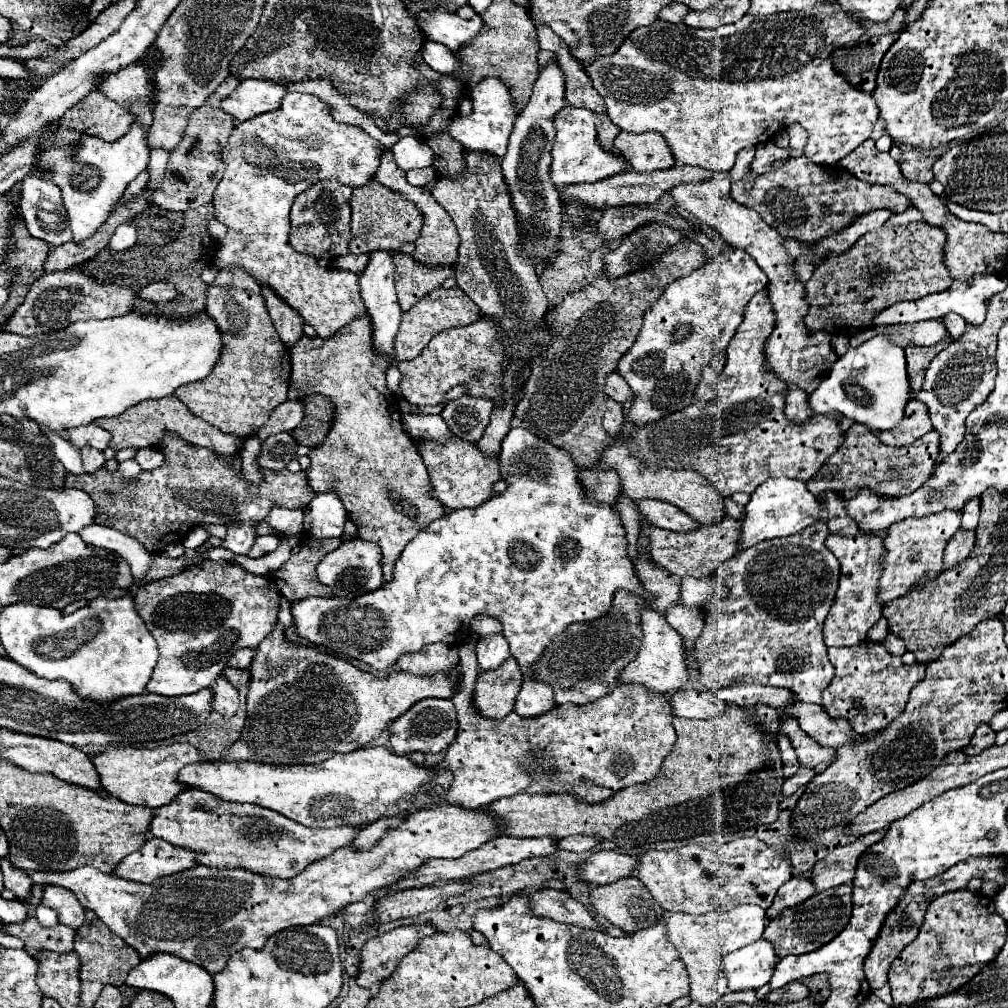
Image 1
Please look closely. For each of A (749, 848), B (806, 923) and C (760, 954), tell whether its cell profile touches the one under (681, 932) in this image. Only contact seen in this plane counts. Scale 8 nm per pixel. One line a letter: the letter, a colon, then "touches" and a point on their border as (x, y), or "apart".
A: touches (718, 910)
B: touches (764, 928)
C: touches (731, 952)

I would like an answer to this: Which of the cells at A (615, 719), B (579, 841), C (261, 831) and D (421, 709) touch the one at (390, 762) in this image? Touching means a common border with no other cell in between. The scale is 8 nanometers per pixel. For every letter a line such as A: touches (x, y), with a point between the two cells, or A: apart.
A: touches (424, 785)
B: apart
C: touches (270, 809)
D: touches (398, 754)

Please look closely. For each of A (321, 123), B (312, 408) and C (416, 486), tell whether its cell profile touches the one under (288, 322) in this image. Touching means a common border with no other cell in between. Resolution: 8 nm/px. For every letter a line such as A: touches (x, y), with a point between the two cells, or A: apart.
A: touches (285, 301)
B: apart
C: touches (296, 341)

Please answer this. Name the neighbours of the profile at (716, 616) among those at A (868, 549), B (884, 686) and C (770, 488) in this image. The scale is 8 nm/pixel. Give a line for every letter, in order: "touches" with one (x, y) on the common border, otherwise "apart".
A: touches (836, 589)
B: touches (832, 677)
C: touches (779, 537)

